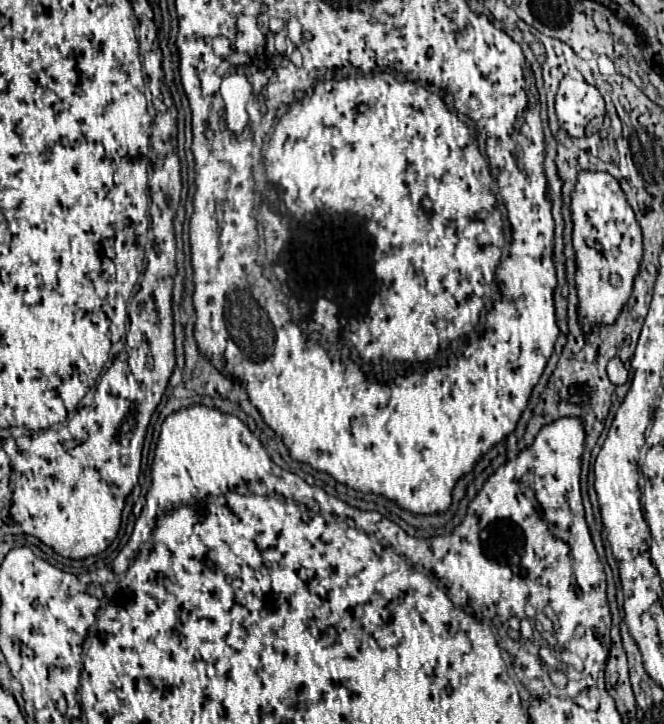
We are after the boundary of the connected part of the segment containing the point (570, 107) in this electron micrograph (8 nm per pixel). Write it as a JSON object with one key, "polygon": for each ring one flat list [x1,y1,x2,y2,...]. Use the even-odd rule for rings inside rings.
{"polygon":[[566,75,556,95,556,115,570,137,586,137,602,127,604,99,584,79]]}

